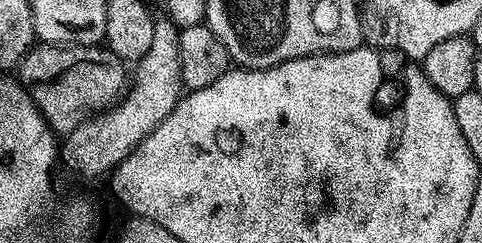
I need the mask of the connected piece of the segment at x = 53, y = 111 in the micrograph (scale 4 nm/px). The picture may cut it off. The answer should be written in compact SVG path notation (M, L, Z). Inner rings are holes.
M42 43L30 48L22 58L19 80L54 133L68 134L80 124L88 123L95 114L113 108L122 99L127 88L125 68L126 61L105 46Z

